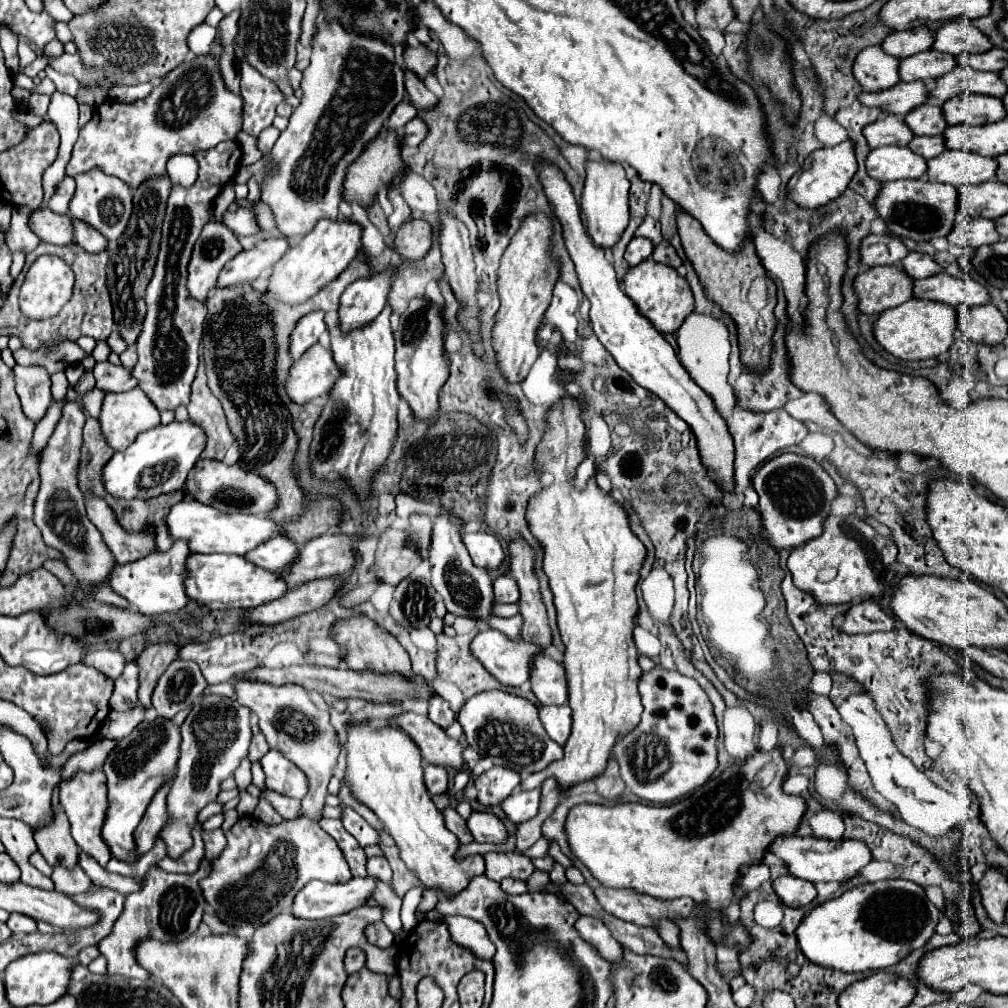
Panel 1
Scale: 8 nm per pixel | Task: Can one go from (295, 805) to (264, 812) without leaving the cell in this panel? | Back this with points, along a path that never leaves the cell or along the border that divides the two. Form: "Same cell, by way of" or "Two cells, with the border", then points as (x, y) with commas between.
Two cells, with the border (259, 800), (265, 799), (267, 802), (269, 802), (269, 804), (273, 806), (273, 808), (284, 819)

